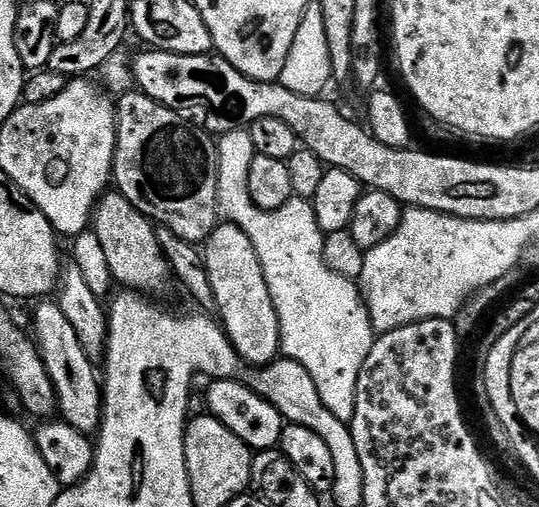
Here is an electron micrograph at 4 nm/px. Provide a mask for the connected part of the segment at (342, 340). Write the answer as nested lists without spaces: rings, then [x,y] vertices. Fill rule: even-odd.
[[[248,129],[220,134],[217,146],[217,211],[228,224],[239,227],[251,239],[263,267],[271,303],[279,315],[281,353],[307,367],[307,375],[319,391],[327,411],[349,423],[355,415],[355,391],[359,371],[371,351],[375,334],[365,299],[357,281],[335,275],[323,259],[325,234],[315,219],[312,201],[292,196],[278,210],[265,211],[252,202],[248,176],[257,155]]]

